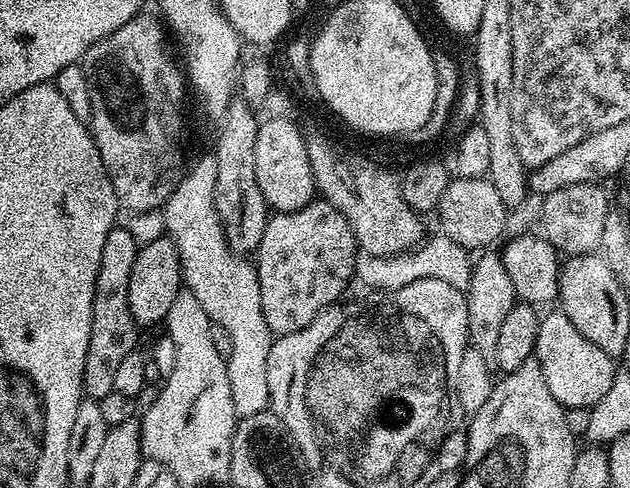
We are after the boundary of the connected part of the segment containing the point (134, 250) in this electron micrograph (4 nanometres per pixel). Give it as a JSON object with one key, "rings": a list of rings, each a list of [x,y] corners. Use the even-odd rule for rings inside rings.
{"rings":[[[121,226],[108,230],[108,238],[104,238],[104,250],[100,254],[100,270],[94,283],[94,301],[92,302],[92,334],[88,338],[88,354],[84,358],[84,374],[82,375],[82,390],[89,399],[102,400],[114,391],[116,382],[116,366],[129,354],[135,351],[138,340],[139,325],[134,323],[128,310],[128,278],[132,278],[132,262],[136,262],[139,244]]]}

